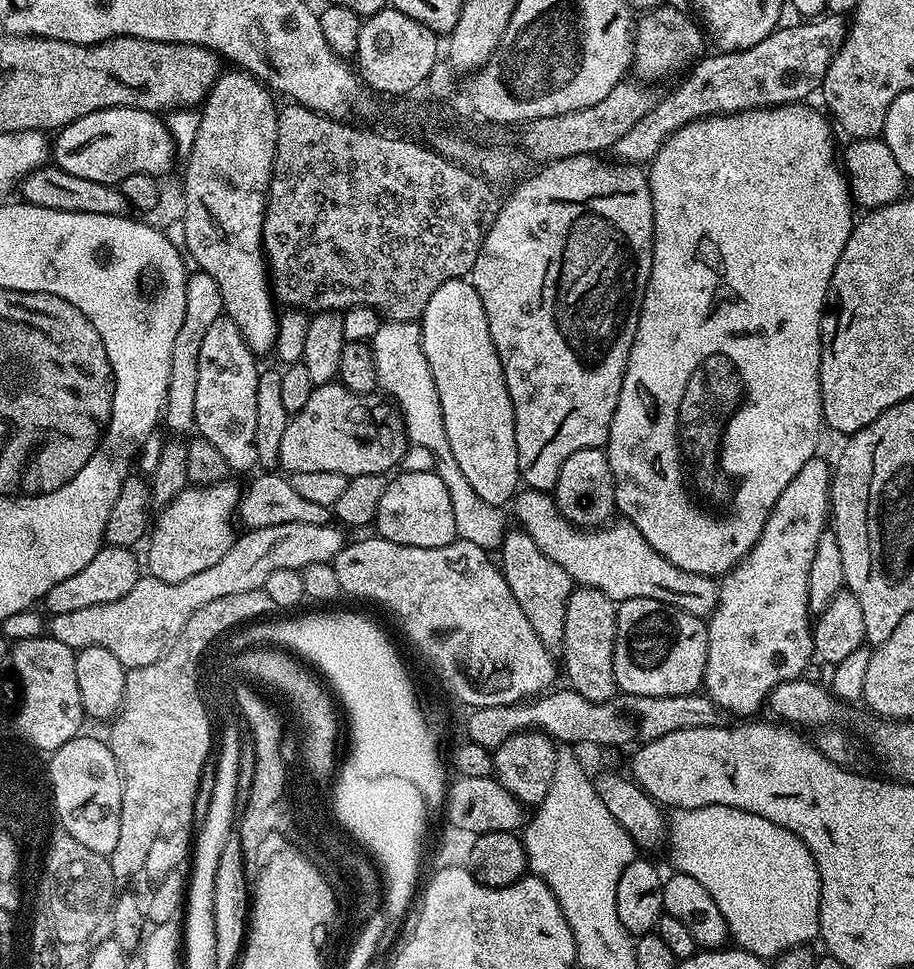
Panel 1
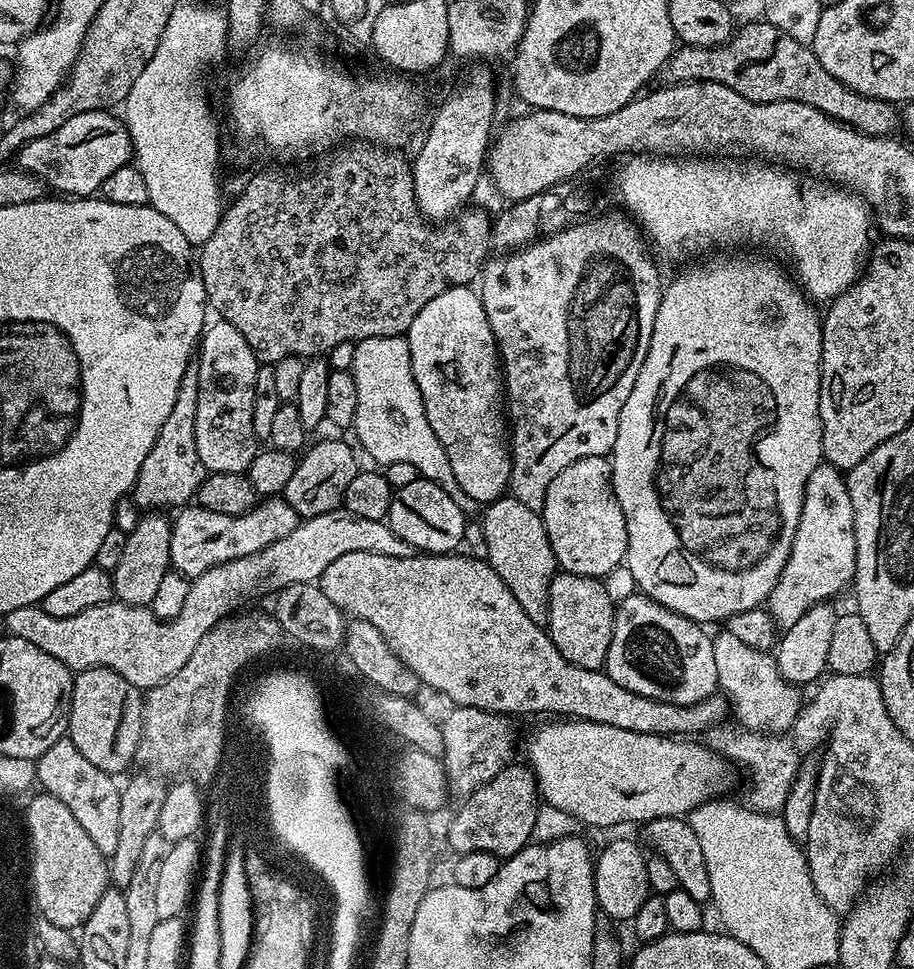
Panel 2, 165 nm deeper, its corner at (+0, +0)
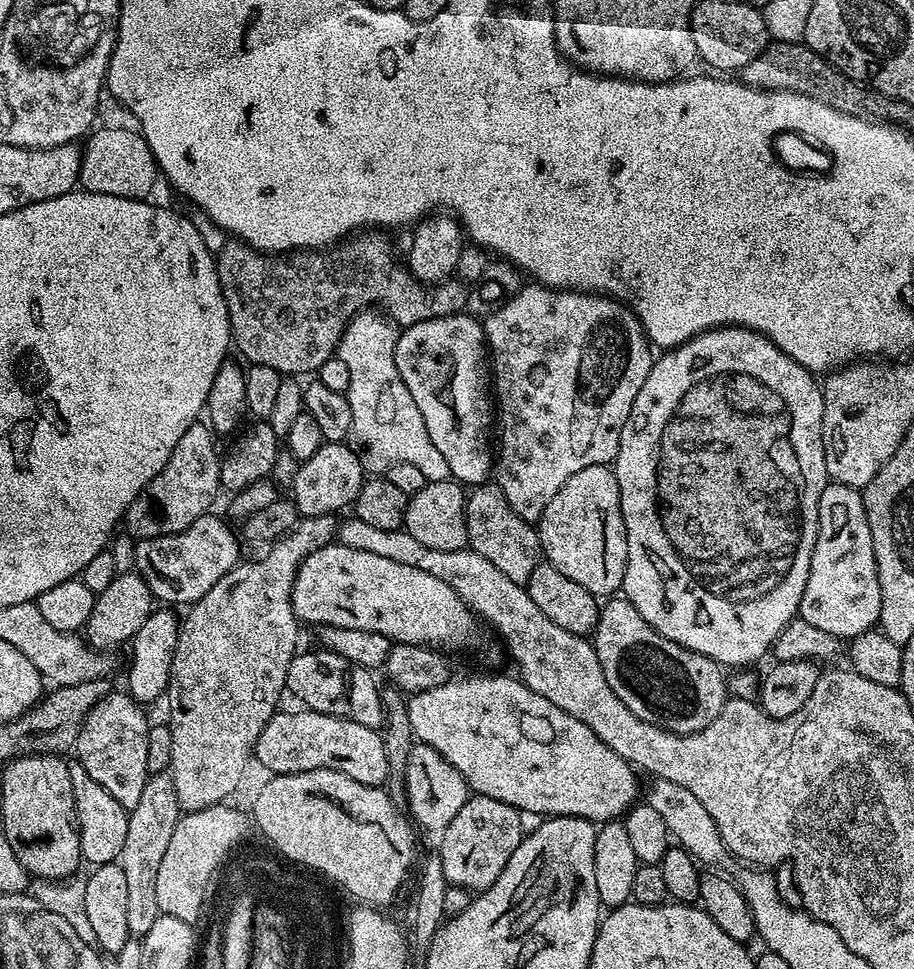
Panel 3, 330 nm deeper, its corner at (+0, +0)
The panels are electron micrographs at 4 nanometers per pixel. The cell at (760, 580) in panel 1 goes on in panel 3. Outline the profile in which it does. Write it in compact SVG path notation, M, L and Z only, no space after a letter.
M829 482L822 490L820 499L820 529L816 535L814 554L810 558L810 574L806 590L802 590L799 619L826 630L837 638L860 636L877 627L882 606L882 590L878 586L878 566L874 558L874 542L870 534L870 522L866 518L863 495L857 489Z

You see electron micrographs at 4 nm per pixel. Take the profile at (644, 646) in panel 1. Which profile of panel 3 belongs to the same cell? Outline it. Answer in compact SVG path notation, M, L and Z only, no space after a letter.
M627 598L609 599L601 607L594 643L610 690L614 690L614 694L626 702L626 710L634 710L642 722L650 722L674 734L694 734L706 730L730 699L726 672L721 665L658 634Z

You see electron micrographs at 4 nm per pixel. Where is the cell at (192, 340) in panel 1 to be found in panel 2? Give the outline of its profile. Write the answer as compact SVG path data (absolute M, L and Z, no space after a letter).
M190 366L180 383L178 398L170 418L162 426L150 454L146 454L146 462L142 462L142 470L138 470L138 478L133 484L131 498L140 510L179 509L187 505L188 500L197 495L204 481L206 470L202 466L202 458L198 458L198 446L194 438L194 420L198 418L198 374L195 367Z

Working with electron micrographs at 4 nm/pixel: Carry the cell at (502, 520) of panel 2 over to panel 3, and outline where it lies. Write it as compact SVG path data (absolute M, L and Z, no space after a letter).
M485 482L473 487L467 493L464 509L466 510L466 530L468 531L467 547L482 554L495 568L502 570L510 582L527 585L530 574L534 574L534 566L542 563L540 534L535 523L522 519L514 510L510 510L510 502L502 494L495 482Z

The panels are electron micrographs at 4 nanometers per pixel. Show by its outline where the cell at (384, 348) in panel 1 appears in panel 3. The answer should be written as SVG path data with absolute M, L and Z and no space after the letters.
M376 310L356 313L356 317L349 322L342 334L338 354L342 362L350 366L350 390L346 393L352 411L350 446L358 454L365 473L380 474L394 462L410 462L418 466L418 470L422 470L425 481L449 479L450 466L446 458L442 458L438 446L434 446L434 438L430 438L430 430L426 430L426 422L422 422L422 414L418 411L418 406L414 406L414 398L410 398L410 390L406 390L402 374L398 374L398 366L394 362L397 335L397 325Z

